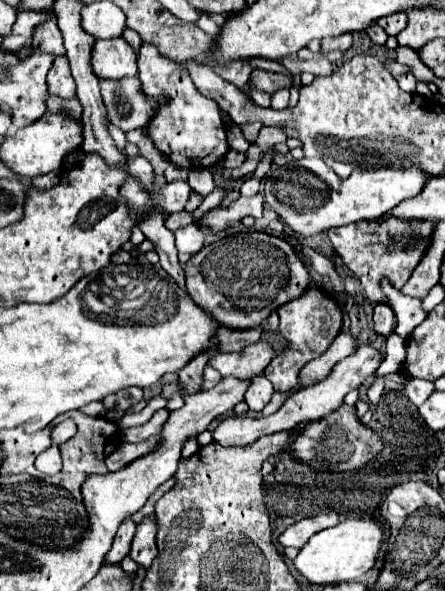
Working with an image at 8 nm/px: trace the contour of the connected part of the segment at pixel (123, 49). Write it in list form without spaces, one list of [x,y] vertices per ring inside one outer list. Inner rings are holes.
[[[119,36],[97,40],[93,46],[93,70],[99,78],[125,78],[137,74],[137,52]]]

